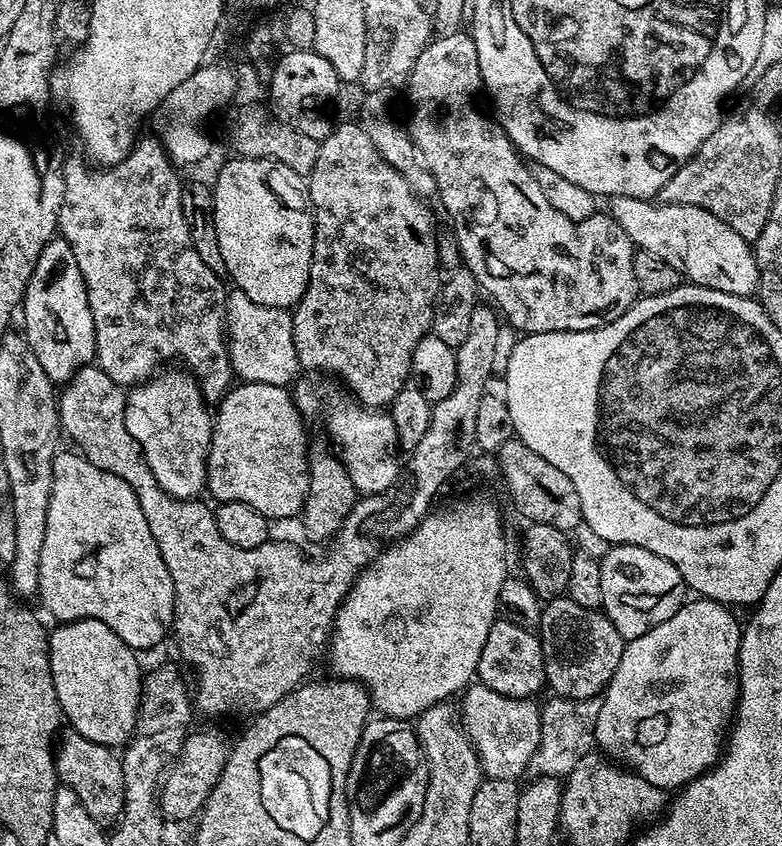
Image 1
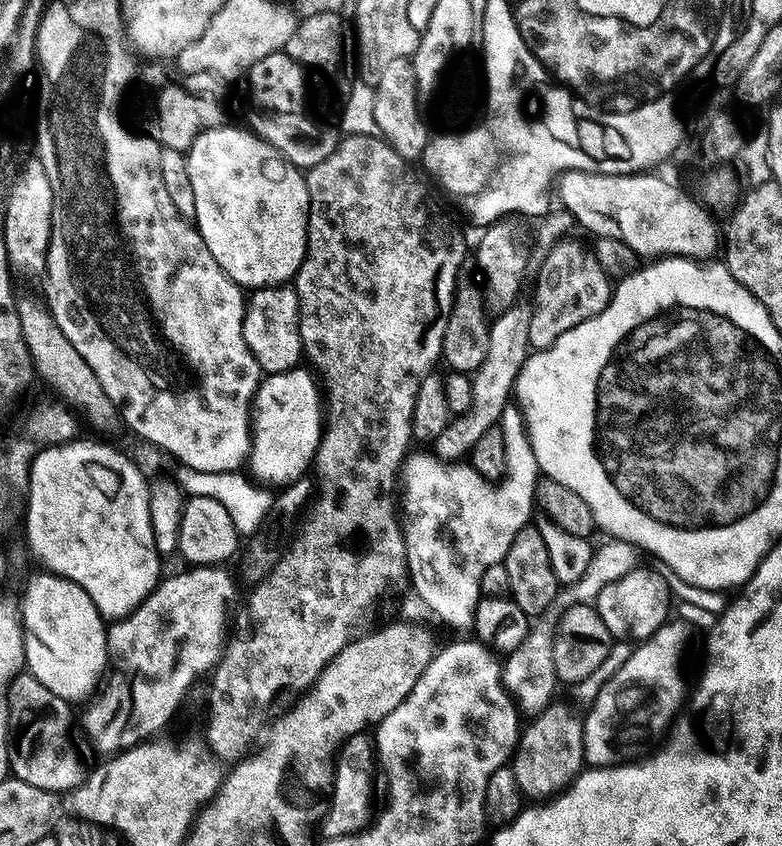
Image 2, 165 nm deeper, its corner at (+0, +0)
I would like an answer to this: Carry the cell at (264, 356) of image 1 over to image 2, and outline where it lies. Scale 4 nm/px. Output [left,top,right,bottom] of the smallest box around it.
[244,286,302,373]

